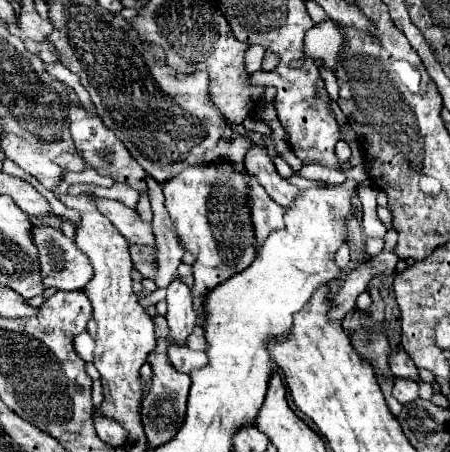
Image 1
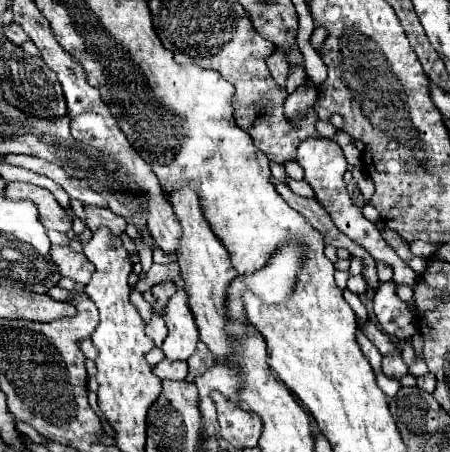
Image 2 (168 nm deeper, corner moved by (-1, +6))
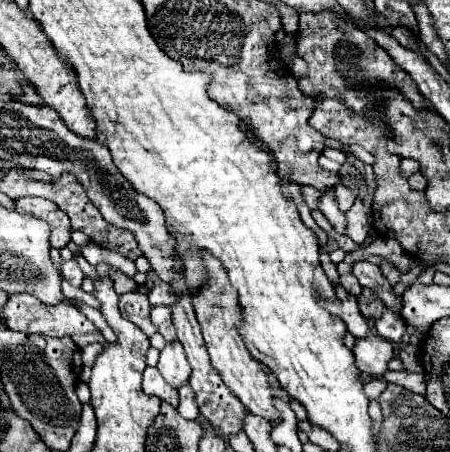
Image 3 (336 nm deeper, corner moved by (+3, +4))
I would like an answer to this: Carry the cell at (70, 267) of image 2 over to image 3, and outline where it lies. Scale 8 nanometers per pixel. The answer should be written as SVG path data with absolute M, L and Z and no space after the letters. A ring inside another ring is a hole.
M72 258L72 260L68 260L68 262L62 262L62 276L72 284L72 286L76 286L76 288L80 288L80 284L82 284L82 280L84 280L84 274L82 274L82 270L78 268L78 262Z

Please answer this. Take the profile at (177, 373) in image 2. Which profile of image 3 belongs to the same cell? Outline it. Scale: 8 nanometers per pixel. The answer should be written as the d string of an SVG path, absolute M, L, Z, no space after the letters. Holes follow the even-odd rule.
M148 366L144 370L142 390L146 392L146 396L156 396L174 408L178 406L178 392L174 392L174 388L170 388L170 384L166 384L166 380L162 380L162 374L156 368Z

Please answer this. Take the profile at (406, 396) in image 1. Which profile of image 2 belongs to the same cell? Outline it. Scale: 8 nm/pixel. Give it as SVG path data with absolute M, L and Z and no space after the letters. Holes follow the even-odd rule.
M394 354L394 358L382 358L382 370L388 378L392 380L400 380L402 376L408 374L408 366L404 364L404 360L400 358L400 354Z

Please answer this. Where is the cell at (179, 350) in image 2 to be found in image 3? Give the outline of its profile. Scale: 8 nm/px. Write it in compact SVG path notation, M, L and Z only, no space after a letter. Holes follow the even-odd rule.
M180 342L166 344L166 348L160 352L158 370L174 390L180 390L180 386L190 380L192 370Z

